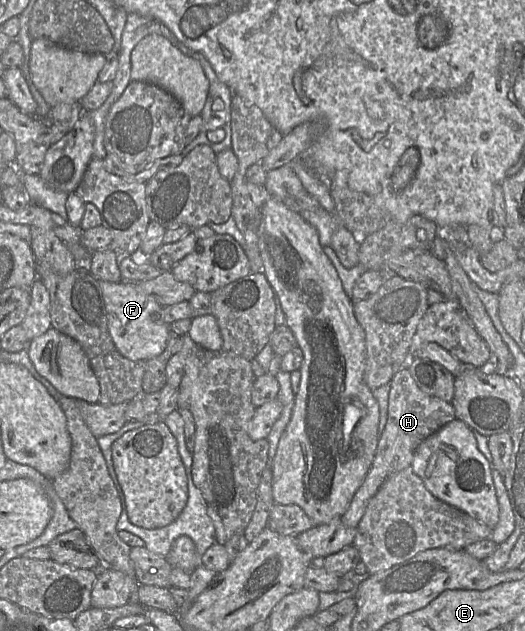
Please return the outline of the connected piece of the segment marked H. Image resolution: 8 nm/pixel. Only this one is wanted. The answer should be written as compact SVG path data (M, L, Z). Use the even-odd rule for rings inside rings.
M407 363L394 375L390 386L388 418L379 437L374 460L364 482L355 493L346 512L341 516L343 524L347 527L358 526L370 499L386 479L411 466L414 453L420 443L456 418L452 403L420 390L409 372Z

